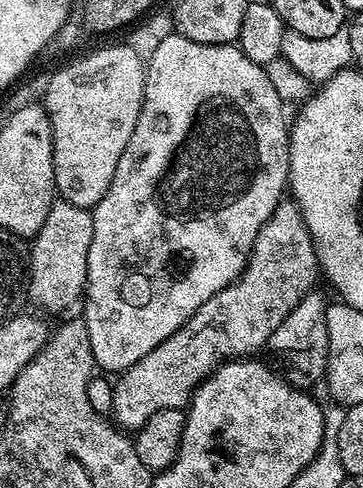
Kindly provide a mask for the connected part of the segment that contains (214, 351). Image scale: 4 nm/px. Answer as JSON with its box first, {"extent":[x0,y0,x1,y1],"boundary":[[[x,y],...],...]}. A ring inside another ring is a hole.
{"extent":[110,199,320,431],"boundary":[[[291,199],[280,201],[265,227],[261,227],[243,274],[229,287],[217,291],[213,299],[205,299],[195,314],[177,332],[169,335],[169,339],[165,339],[165,343],[153,347],[149,355],[118,374],[113,385],[113,407],[110,410],[114,424],[123,431],[137,431],[149,418],[157,415],[157,411],[183,409],[190,405],[195,388],[214,369],[226,361],[250,358],[258,354],[255,353],[258,349],[262,350],[266,346],[269,335],[273,335],[273,331],[277,331],[285,319],[289,319],[289,311],[293,311],[293,307],[297,307],[297,303],[301,303],[301,299],[305,299],[305,295],[316,288],[315,276],[318,278],[320,273],[313,239],[305,227],[299,206]]]}

